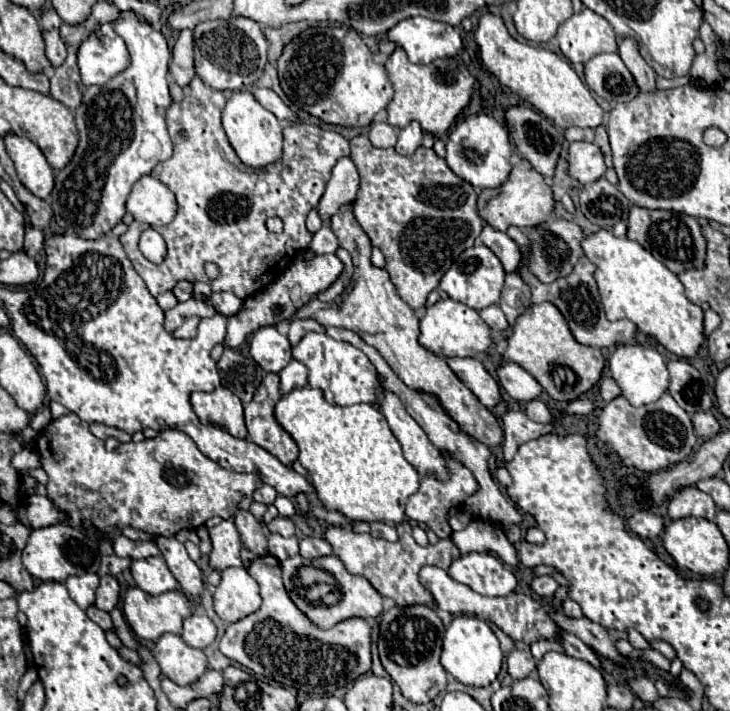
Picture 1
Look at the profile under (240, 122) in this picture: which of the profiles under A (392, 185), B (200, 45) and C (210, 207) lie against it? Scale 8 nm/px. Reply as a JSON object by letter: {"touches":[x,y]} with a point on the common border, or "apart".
{"A":"apart","B":{"touches":[238,89]},"C":{"touches":[235,150]}}

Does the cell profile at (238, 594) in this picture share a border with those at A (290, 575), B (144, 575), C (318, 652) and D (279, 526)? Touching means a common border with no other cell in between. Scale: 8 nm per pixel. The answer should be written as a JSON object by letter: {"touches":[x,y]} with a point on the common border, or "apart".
{"A":"apart","B":"apart","C":{"touches":[259,595]},"D":"apart"}

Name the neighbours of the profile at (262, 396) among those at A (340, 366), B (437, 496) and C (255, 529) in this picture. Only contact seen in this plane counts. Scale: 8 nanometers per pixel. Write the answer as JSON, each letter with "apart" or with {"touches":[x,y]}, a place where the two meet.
{"A":"apart","B":"apart","C":"apart"}

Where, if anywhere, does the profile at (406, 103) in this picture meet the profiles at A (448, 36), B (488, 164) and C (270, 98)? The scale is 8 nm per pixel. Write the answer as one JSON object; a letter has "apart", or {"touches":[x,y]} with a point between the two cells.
{"A":{"touches":[422,64]},"B":{"touches":[452,126]},"C":"apart"}

